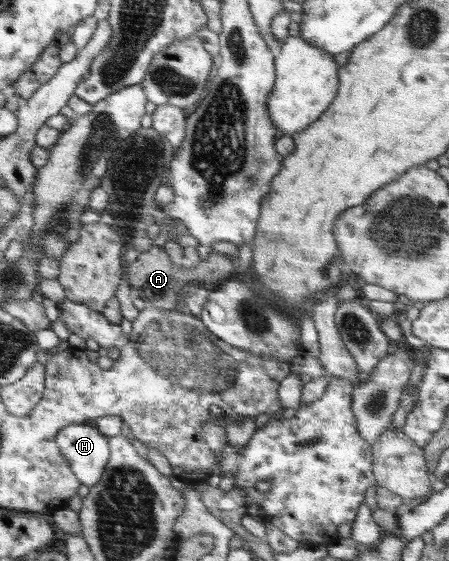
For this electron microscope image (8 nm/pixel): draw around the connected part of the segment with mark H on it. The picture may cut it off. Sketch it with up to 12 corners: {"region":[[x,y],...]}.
{"region":[[91,423],[63,427],[60,451],[91,488],[108,463],[106,435]]}

